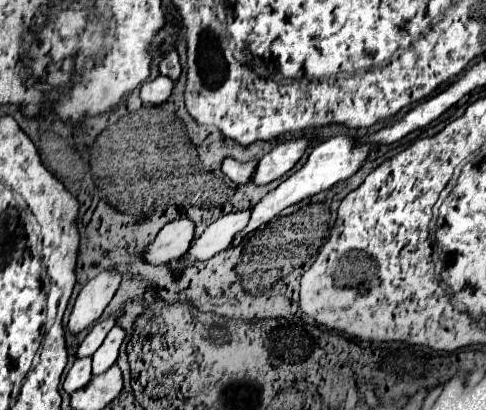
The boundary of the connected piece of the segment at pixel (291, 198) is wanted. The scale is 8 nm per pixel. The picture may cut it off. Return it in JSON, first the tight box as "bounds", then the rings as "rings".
{"bounds":[231,136,371,246],"rings":[[[333,136],[333,138],[317,144],[317,146],[311,150],[311,154],[309,154],[307,164],[305,164],[297,174],[293,174],[293,176],[289,176],[285,182],[281,182],[273,192],[269,192],[269,194],[253,208],[251,218],[249,218],[249,224],[233,238],[231,246],[239,246],[249,232],[265,226],[265,224],[267,224],[273,216],[277,216],[283,208],[287,208],[287,206],[291,206],[291,204],[297,204],[297,202],[301,202],[301,200],[307,198],[307,196],[319,194],[319,192],[331,188],[333,184],[337,184],[337,182],[347,180],[349,176],[353,176],[353,174],[359,170],[359,166],[365,162],[369,150],[371,150],[371,146],[367,146],[367,144],[355,146],[355,140],[353,140],[351,136]]]}

